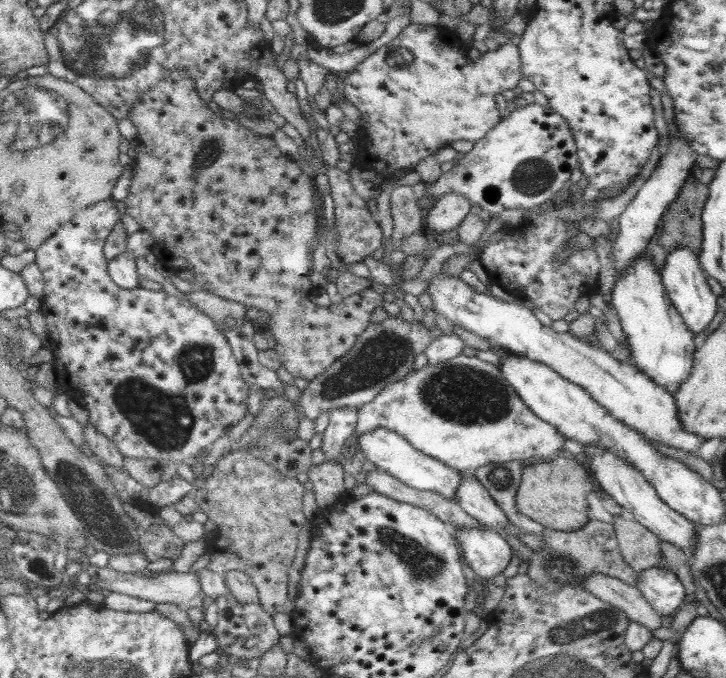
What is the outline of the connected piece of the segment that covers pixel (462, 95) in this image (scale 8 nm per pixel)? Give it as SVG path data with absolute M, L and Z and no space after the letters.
M412 23L392 42L378 48L346 75L343 86L345 100L355 106L363 118L357 130L353 165L375 170L389 180L401 179L420 160L434 155L439 148L455 140L475 143L501 121L494 96L516 88L523 77L517 46L508 42L497 50L482 53L478 59L470 58L468 49L458 39L456 31Z

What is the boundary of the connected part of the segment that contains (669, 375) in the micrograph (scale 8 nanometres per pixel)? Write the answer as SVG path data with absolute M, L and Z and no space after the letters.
M646 250L640 254L634 266L628 267L616 279L607 299L614 306L617 316L620 316L620 324L638 370L673 395L690 376L694 364L693 354L699 342L670 303L664 292L661 275L656 266L652 266Z

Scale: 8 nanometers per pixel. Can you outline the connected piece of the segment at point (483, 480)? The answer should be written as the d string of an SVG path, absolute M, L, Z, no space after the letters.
M518 460L500 462L491 467L484 465L474 472L477 481L490 493L497 506L506 514L508 521L523 533L540 534L546 527L522 515L517 510L516 493L521 483L524 464Z

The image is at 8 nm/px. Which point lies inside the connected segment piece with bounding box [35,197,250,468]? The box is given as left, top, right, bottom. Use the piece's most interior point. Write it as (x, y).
(158, 377)

